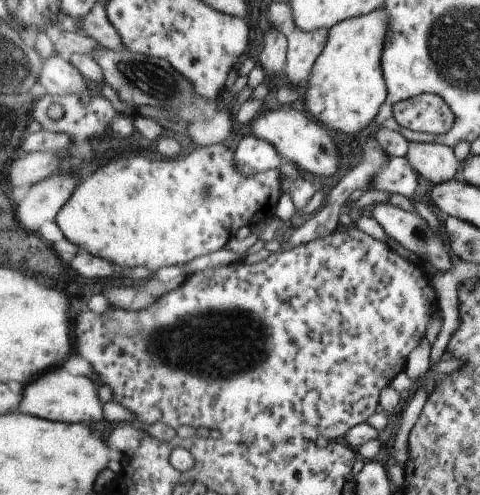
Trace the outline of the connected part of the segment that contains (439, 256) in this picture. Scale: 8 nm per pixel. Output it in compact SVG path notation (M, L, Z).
M389 202L378 203L373 209L373 216L399 244L418 256L427 254L432 266L440 272L455 267L444 240L420 213L408 212Z

